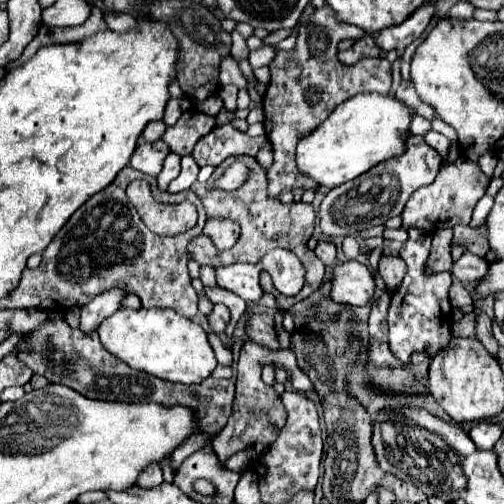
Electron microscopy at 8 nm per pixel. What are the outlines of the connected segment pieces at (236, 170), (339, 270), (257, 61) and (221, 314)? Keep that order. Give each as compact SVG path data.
M233 163L225 171L225 175L215 181L215 185L225 189L225 191L233 191L233 189L237 189L245 181L245 177L247 177L247 167L243 163Z
M347 261L333 267L333 301L343 305L367 305L373 299L373 293L375 277L365 265Z
M265 45L265 47L257 49L257 51L251 51L248 60L252 68L257 69L263 67L263 65L269 65L273 57L275 57L275 49L269 47L269 45Z
M215 305L213 307L213 313L209 315L211 329L219 335L219 333L225 331L225 327L229 325L229 321L231 321L231 311L225 305Z

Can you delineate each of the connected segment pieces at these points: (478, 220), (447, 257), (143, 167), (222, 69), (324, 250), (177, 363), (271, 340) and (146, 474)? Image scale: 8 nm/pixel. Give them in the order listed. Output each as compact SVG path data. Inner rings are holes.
M485 194L477 202L477 205L475 206L470 222L471 227L477 228L479 227L479 225L482 225L485 222L488 214L490 213L493 207L493 204L494 204L494 197L488 196L487 194Z
M443 228L432 234L429 271L449 271L451 269L452 228Z
M141 141L135 149L135 153L131 155L129 165L141 173L155 177L155 175L159 175L163 159L167 157L167 153L169 153L169 147L163 141L155 141L155 143Z
M231 55L223 57L219 63L219 85L227 85L227 83L237 85L239 89L245 87L245 79L237 67L237 61Z
M319 241L319 245L315 247L315 255L327 265L335 265L335 243L333 241Z
M121 307L115 315L107 317L99 325L97 333L101 337L103 347L117 359L125 361L129 367L173 383L201 383L211 375L217 365L215 353L207 341L207 333L197 323L185 319L173 309Z
M253 315L247 319L247 335L251 341L257 341L269 349L279 349L275 321L269 315Z
M151 467L151 471L143 471L143 475L139 477L139 483L145 489L159 487L163 483L163 471L161 471L161 467Z

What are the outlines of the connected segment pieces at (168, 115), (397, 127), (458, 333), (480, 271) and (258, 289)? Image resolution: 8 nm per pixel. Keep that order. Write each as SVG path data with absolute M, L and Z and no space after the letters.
M171 98L165 108L163 121L167 126L174 125L179 117L182 115L181 100L177 98Z
M355 95L341 103L317 129L299 139L297 169L315 179L321 187L333 189L345 181L359 177L383 159L405 151L409 121L413 111L389 95Z
M471 311L459 323L453 325L453 335L455 337L473 337L475 335L475 323L477 323L477 315Z
M465 251L465 253L461 255L461 259L459 259L457 263L453 263L451 273L453 273L457 279L461 279L461 281L471 281L471 283L475 283L475 281L479 280L479 277L483 277L483 275L487 273L487 267L489 267L489 263L487 263L483 257L477 257L477 255Z
M237 263L237 267L235 265L219 267L219 269L215 269L215 273L217 273L219 287L233 291L247 303L259 303L261 297L265 295L263 287L259 283L261 265Z

